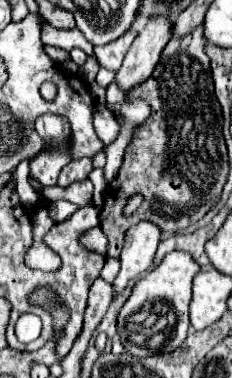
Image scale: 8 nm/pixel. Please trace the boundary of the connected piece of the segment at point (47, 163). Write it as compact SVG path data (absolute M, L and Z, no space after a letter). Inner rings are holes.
M42 114L36 118L34 128L44 140L44 150L30 160L30 174L44 186L54 186L60 170L72 160L72 130L68 120L56 114Z

